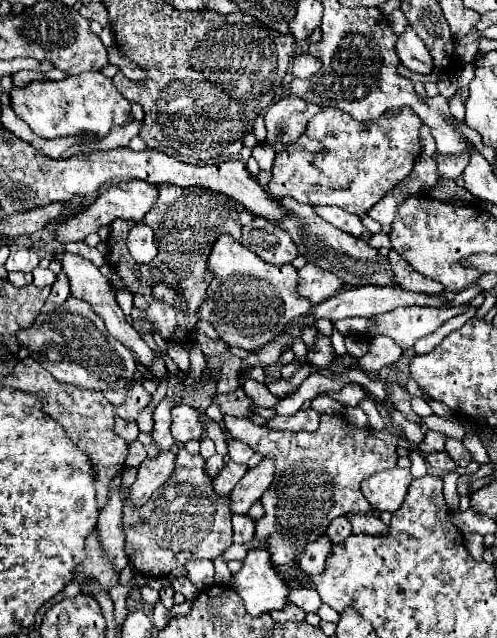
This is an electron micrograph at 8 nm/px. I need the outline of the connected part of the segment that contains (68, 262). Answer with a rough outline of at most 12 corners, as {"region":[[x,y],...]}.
{"region":[[62,254],[72,296],[102,314],[106,328],[150,372],[154,354],[90,260]]}

